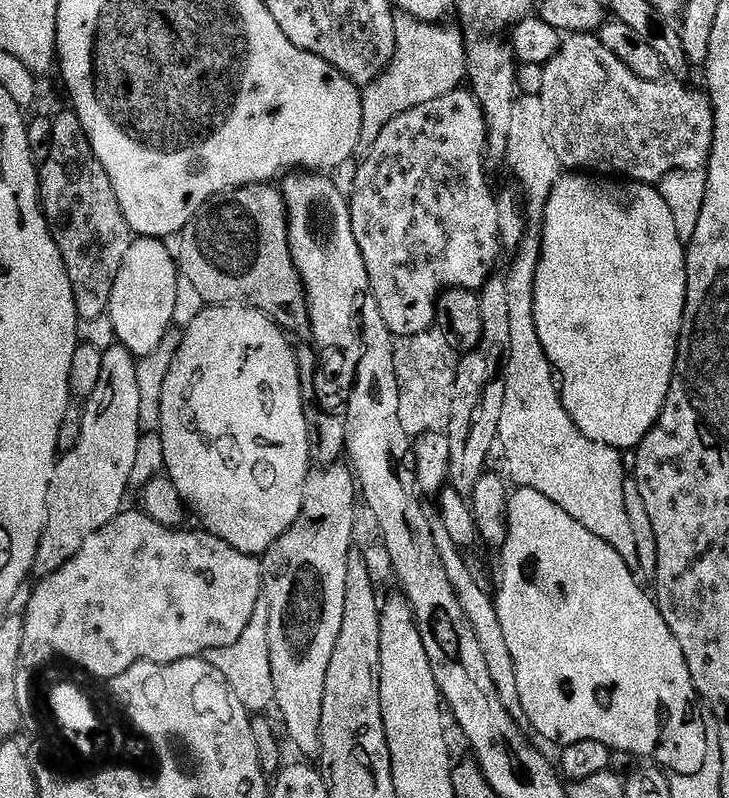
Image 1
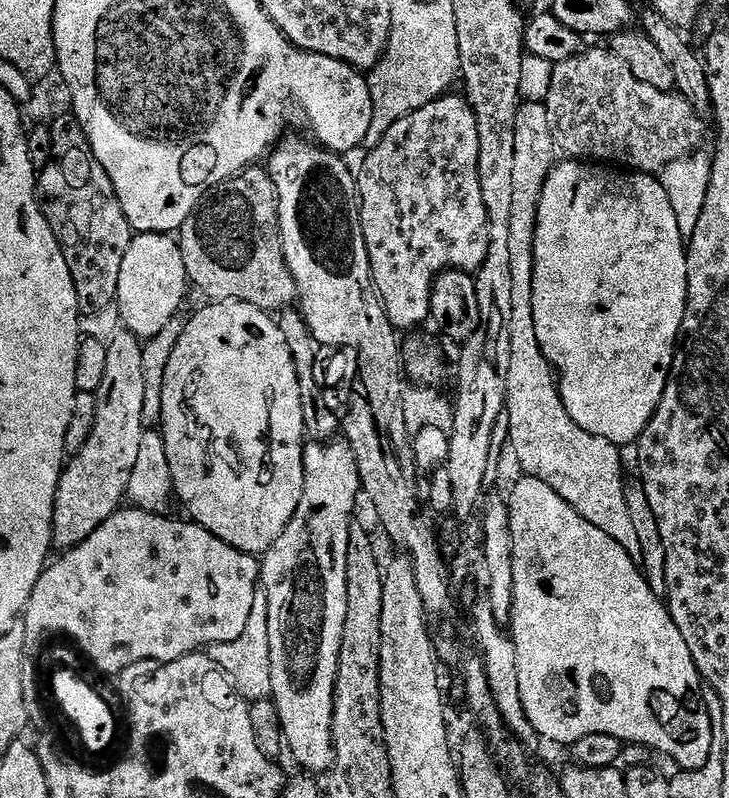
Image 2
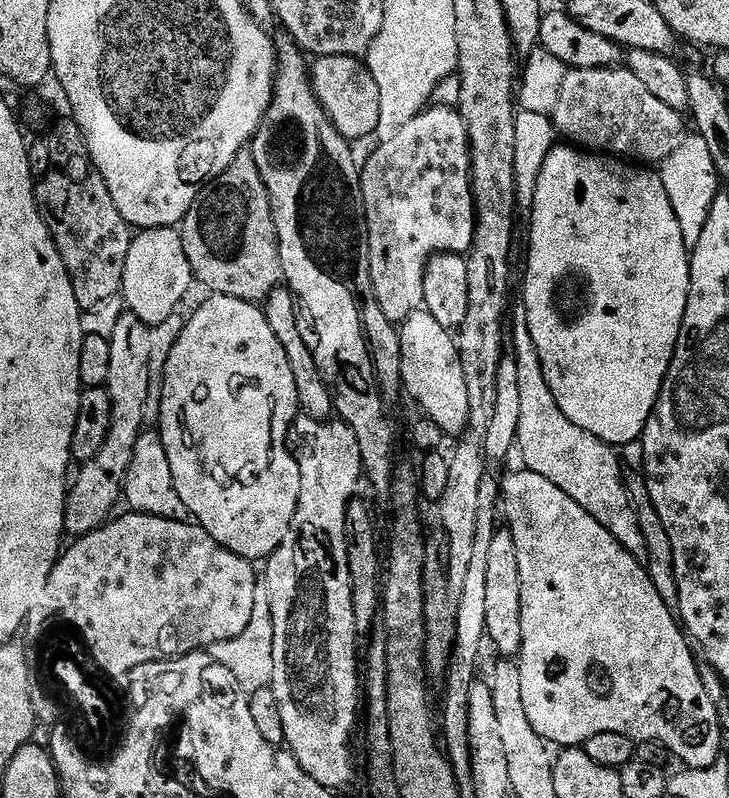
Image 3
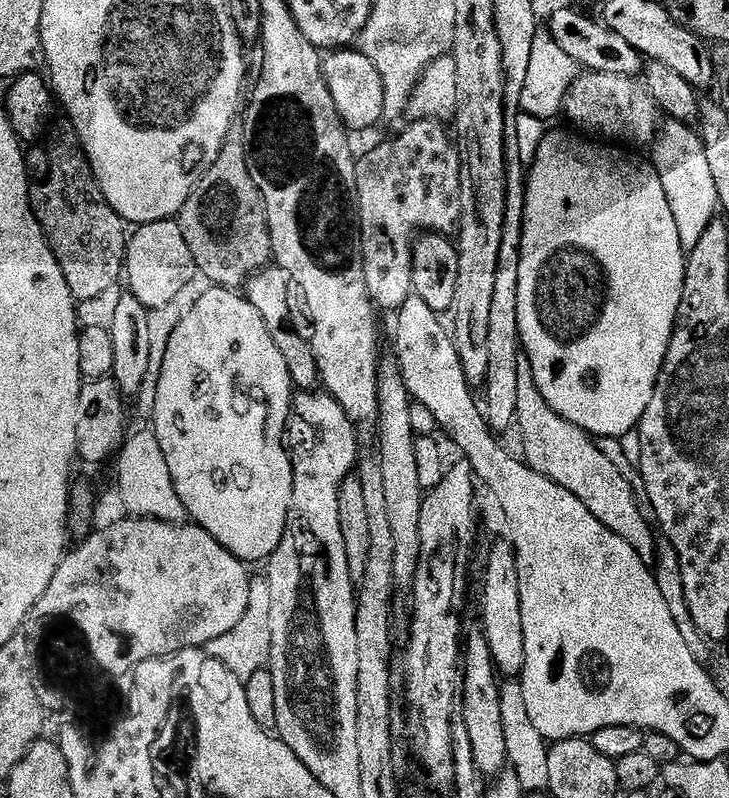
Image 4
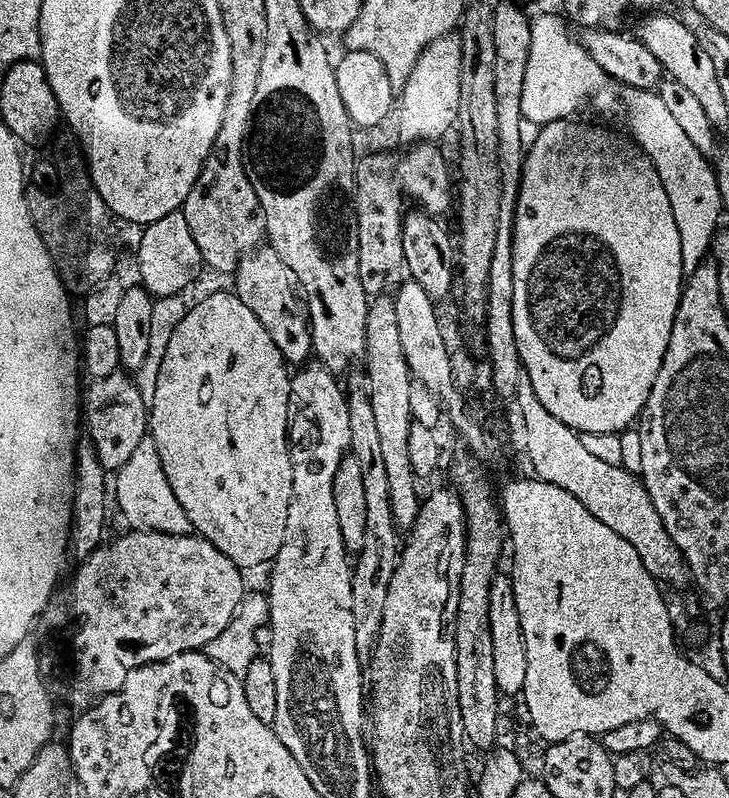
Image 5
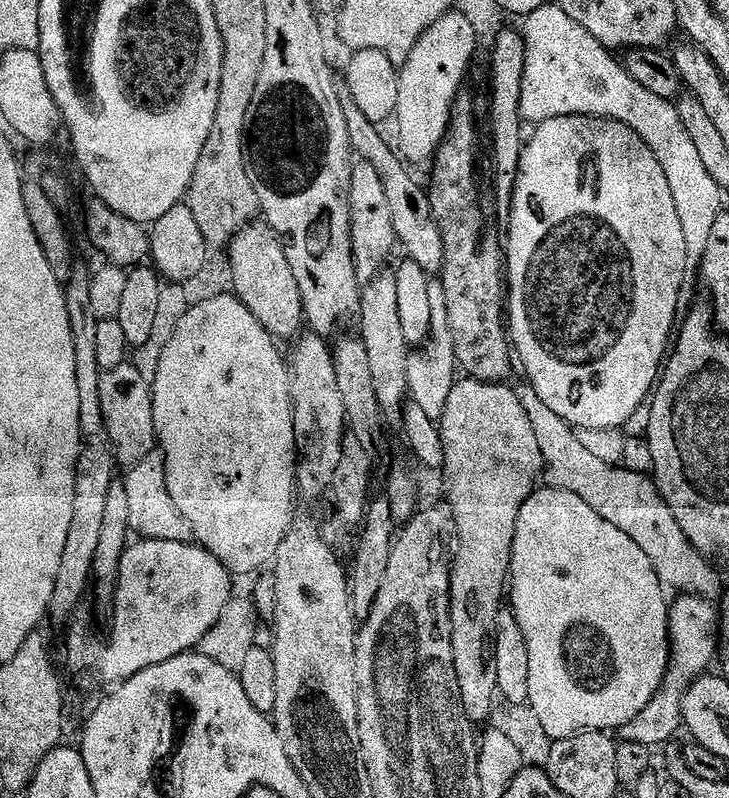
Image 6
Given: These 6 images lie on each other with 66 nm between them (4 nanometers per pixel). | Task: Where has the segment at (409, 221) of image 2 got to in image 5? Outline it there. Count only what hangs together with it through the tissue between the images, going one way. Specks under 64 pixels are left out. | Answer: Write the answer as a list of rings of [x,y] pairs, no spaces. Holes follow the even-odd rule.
[[[417,143],[407,150],[374,153],[356,161],[356,221],[358,222],[358,238],[360,253],[358,254],[358,270],[362,278],[362,286],[370,298],[375,298],[400,287],[406,279],[404,267],[404,251],[402,250],[402,226],[406,215],[404,196],[412,200],[420,200],[419,207],[430,216],[447,217],[447,212],[454,208],[454,168],[448,165],[442,149],[435,143]]]

